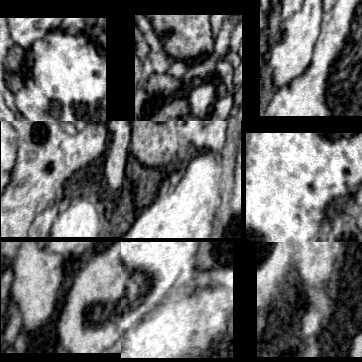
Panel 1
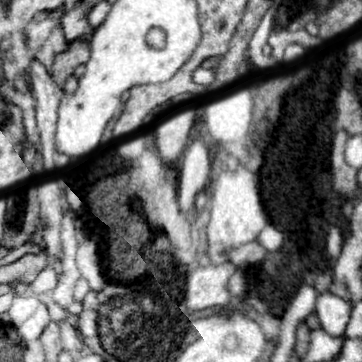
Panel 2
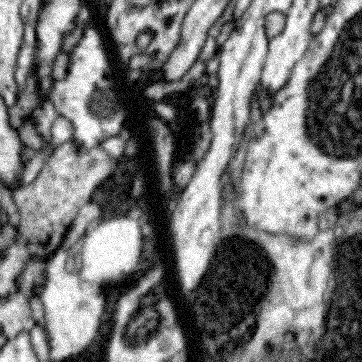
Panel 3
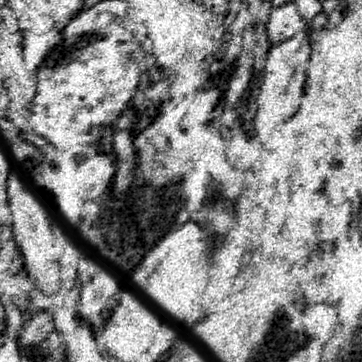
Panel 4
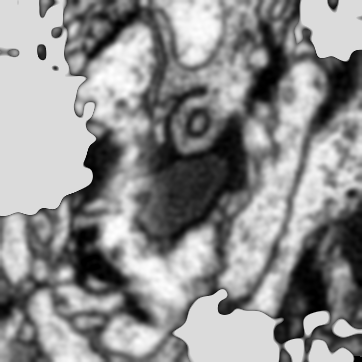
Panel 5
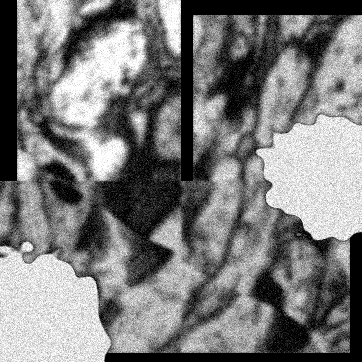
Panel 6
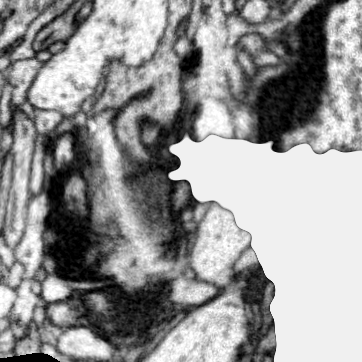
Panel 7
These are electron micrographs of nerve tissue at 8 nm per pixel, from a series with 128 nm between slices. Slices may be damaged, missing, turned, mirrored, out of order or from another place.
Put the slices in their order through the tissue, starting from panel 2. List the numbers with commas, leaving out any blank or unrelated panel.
2, 7, 5, 6, 4, 1, 3

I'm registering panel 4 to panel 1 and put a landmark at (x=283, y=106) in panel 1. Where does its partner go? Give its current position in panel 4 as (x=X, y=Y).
(x=281, y=136)

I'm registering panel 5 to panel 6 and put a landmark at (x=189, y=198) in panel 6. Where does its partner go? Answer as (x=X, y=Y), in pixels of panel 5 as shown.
(x=232, y=207)

